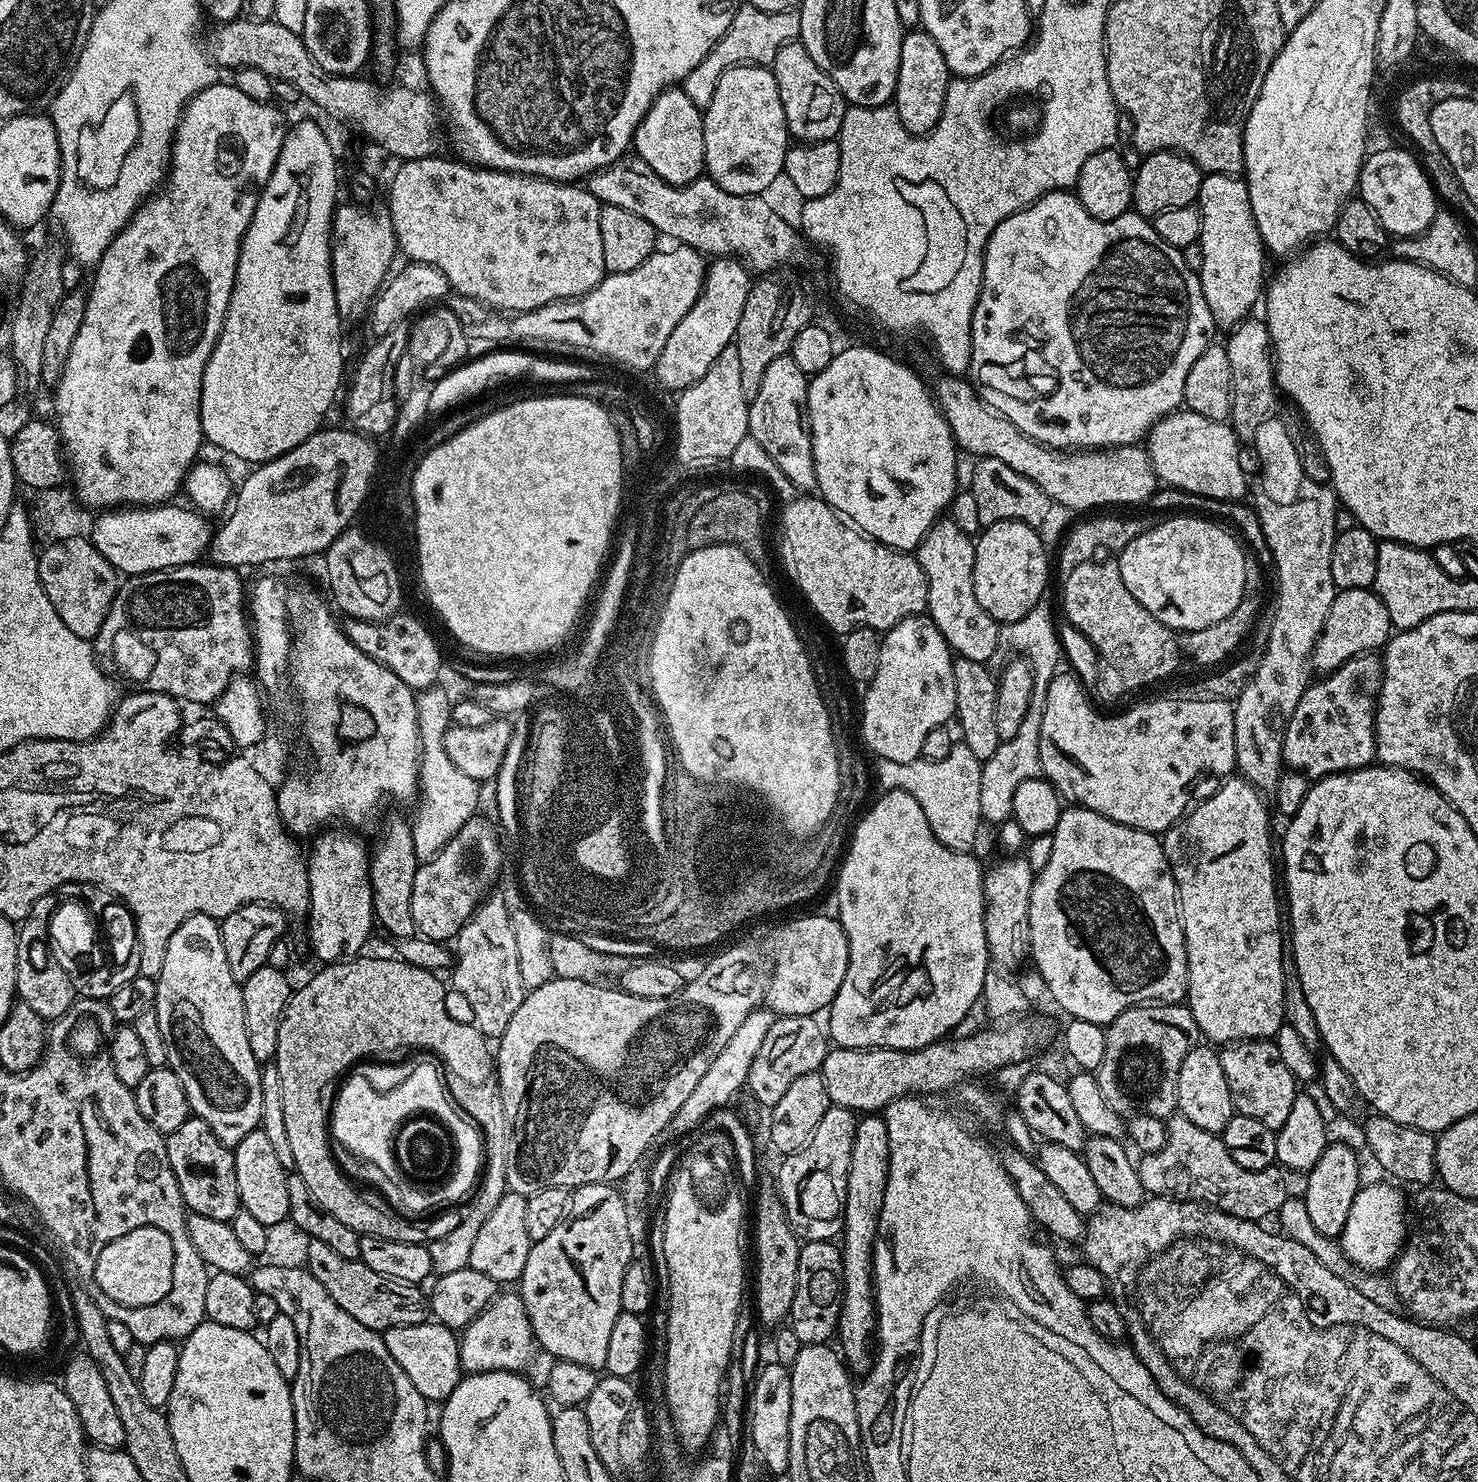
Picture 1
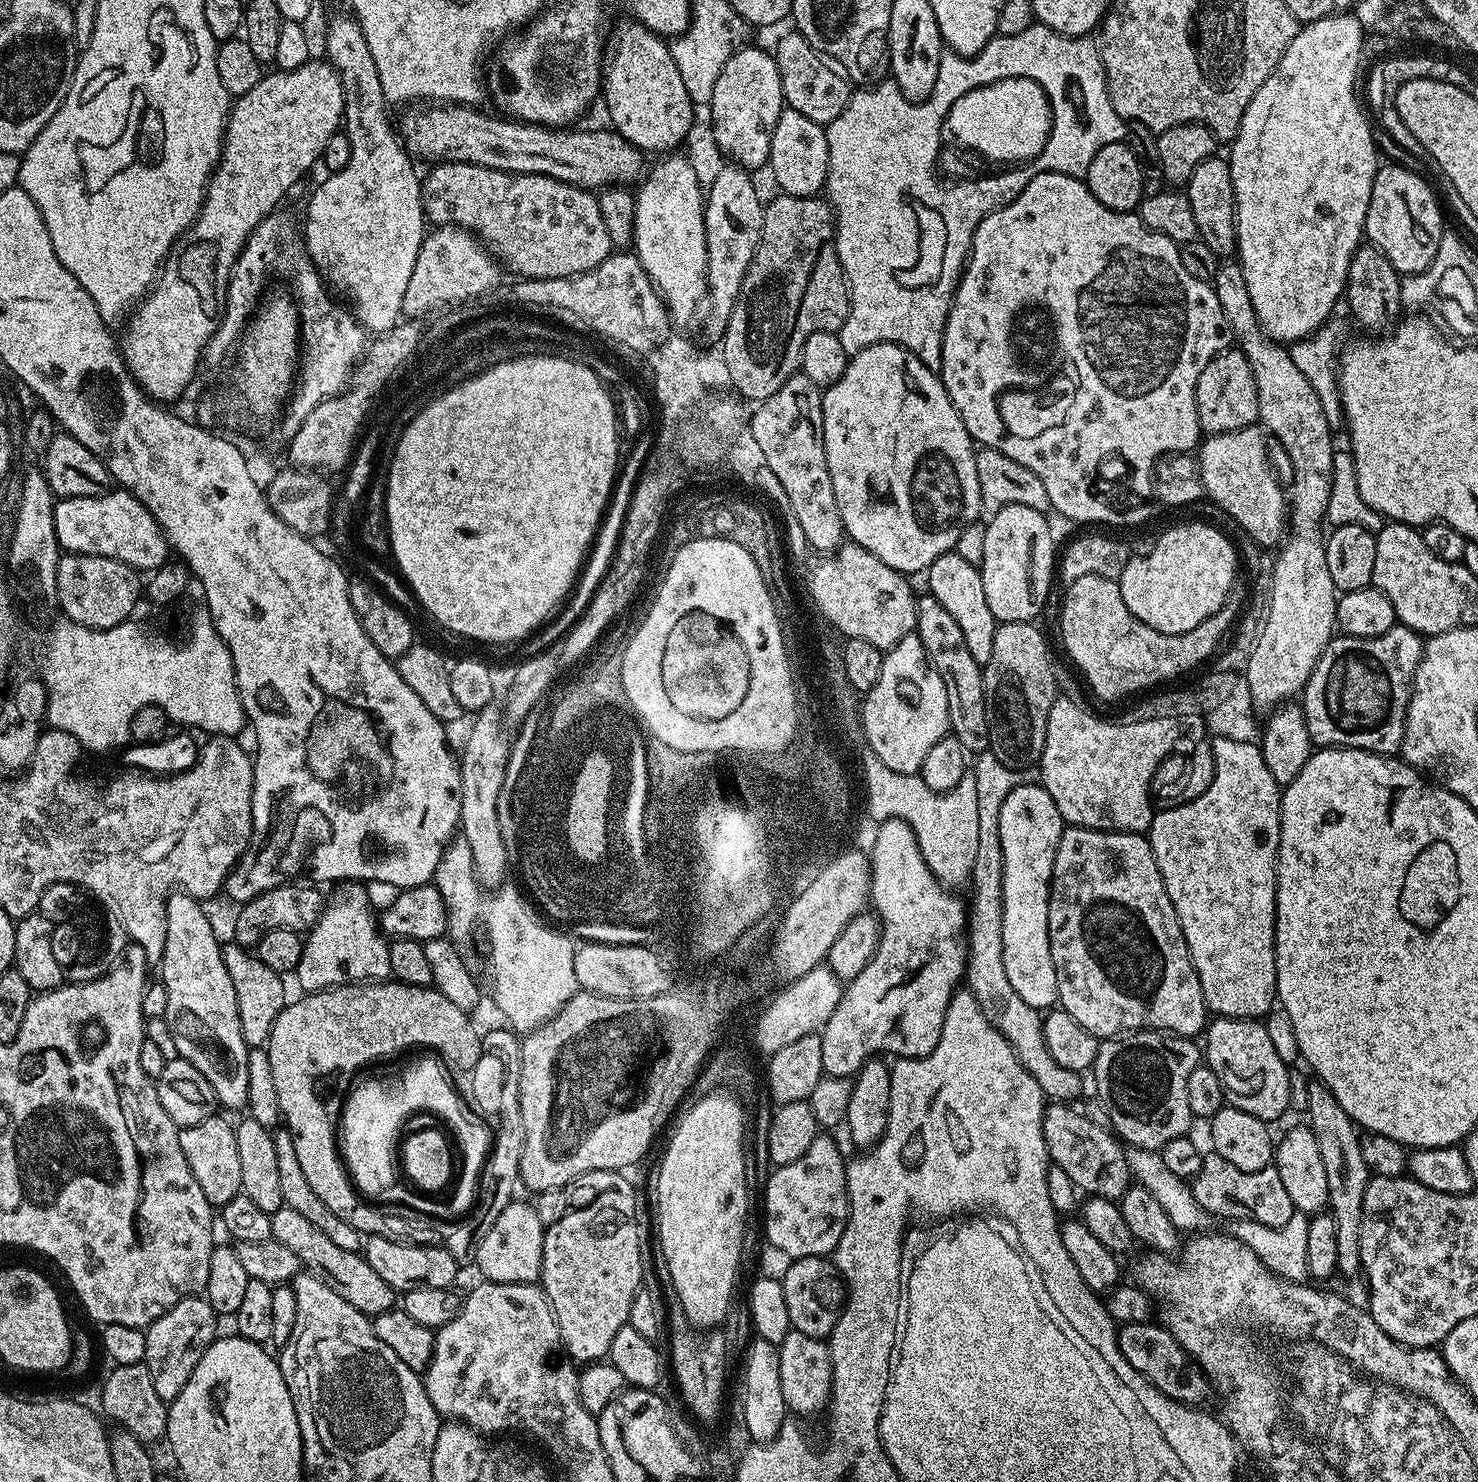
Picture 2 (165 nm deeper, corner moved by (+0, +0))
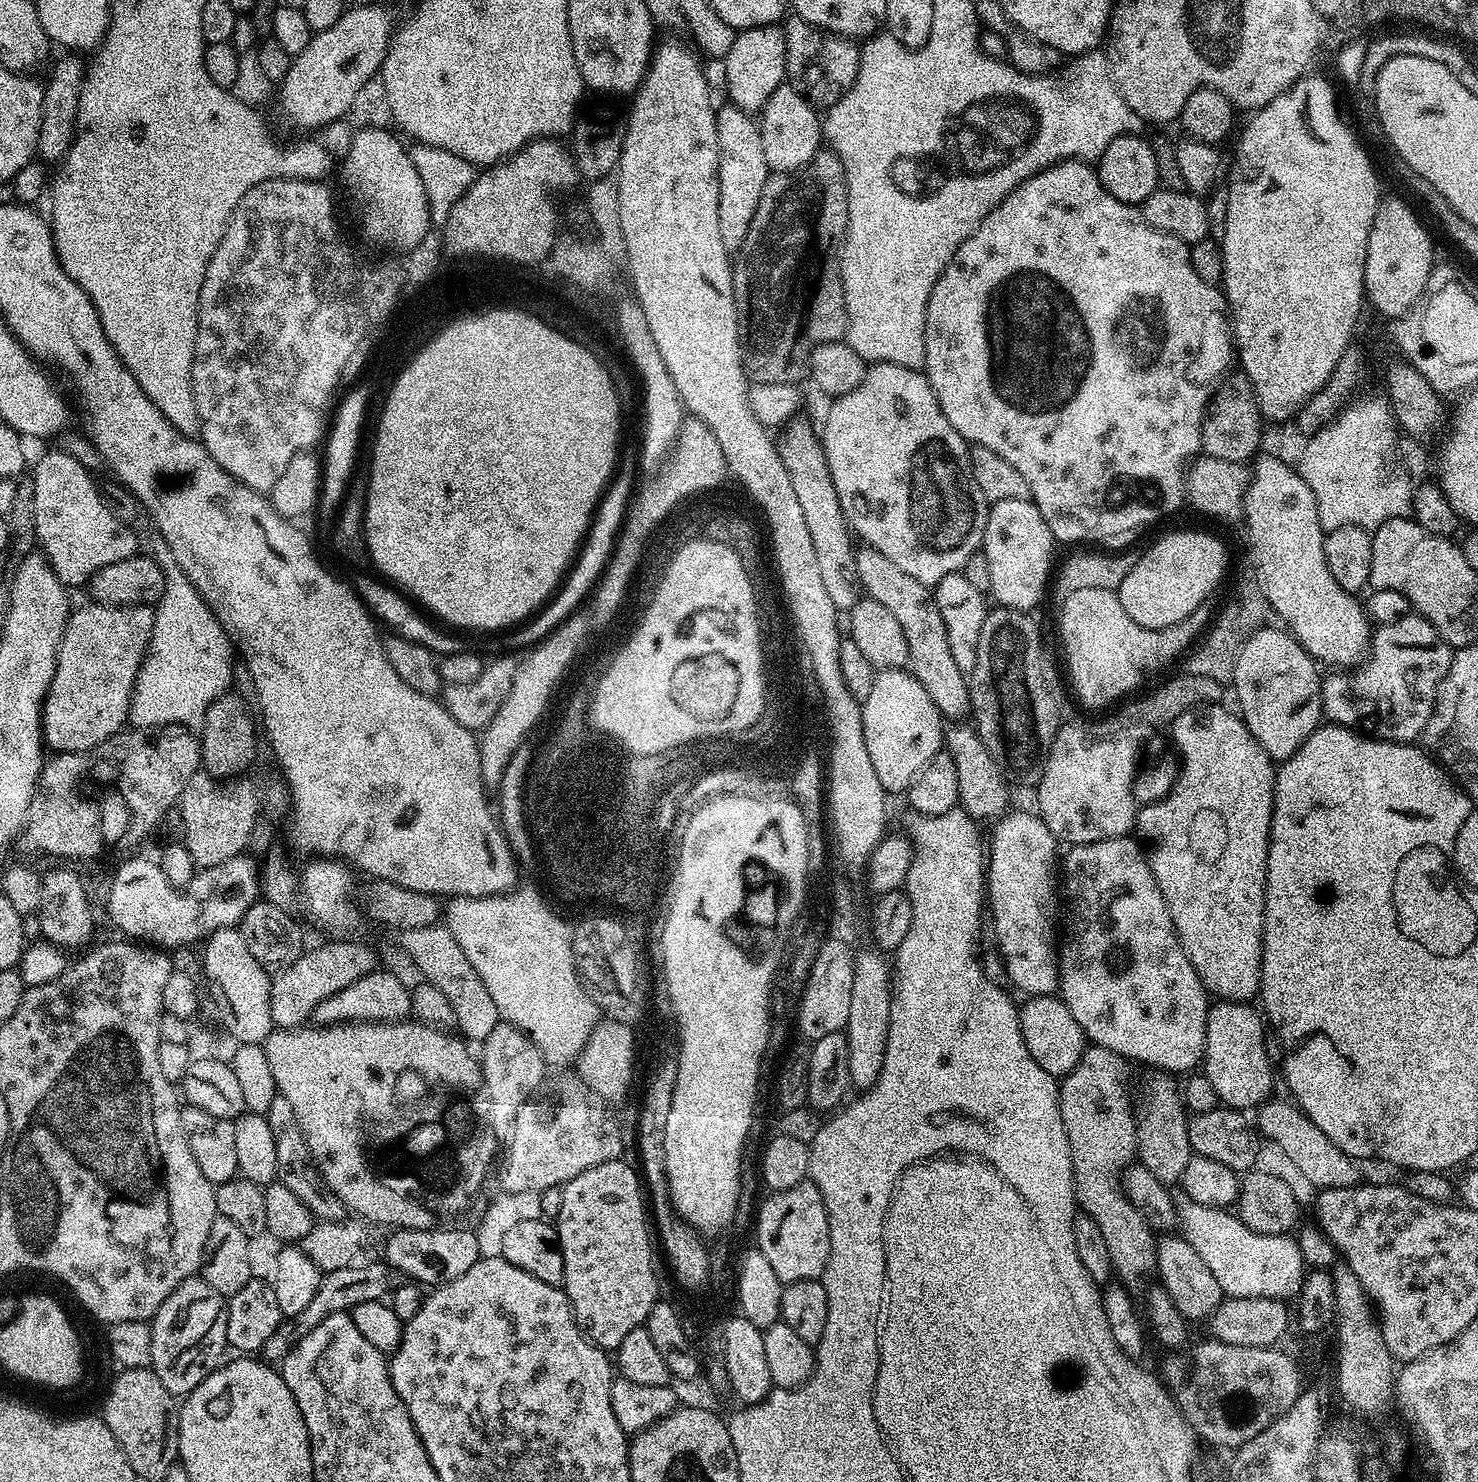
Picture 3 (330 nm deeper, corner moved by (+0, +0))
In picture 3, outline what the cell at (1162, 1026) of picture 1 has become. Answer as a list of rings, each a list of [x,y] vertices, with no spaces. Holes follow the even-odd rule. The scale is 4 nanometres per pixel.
[[[1159,1070],[1145,1071],[1140,1080],[1140,1090],[1134,1094],[1136,1114],[1136,1146],[1138,1160],[1163,1184],[1172,1186],[1186,1170],[1186,1162],[1194,1154],[1188,1137],[1189,1113],[1184,1107],[1181,1089],[1173,1077]]]

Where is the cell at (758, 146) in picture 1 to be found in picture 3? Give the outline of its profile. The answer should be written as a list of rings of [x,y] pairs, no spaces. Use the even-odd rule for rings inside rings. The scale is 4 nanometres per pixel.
[[[767,24],[737,31],[734,46],[722,59],[722,65],[724,80],[728,83],[727,99],[746,113],[759,113],[766,106],[770,94],[774,94],[774,90],[778,90],[778,86],[786,80],[788,67],[783,27]]]

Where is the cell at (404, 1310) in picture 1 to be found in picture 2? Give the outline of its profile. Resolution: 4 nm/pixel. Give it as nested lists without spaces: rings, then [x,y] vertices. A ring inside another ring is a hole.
[[[282,1207],[278,1211],[271,1213],[272,1217],[272,1239],[282,1242],[282,1246],[287,1246],[293,1254],[298,1254],[301,1265],[312,1275],[317,1276],[338,1298],[346,1298],[350,1306],[354,1306],[358,1311],[363,1312],[369,1318],[381,1316],[383,1312],[393,1311],[398,1294],[387,1284],[374,1274],[374,1270],[364,1261],[360,1252],[342,1250],[322,1230],[317,1230],[303,1214],[298,1214],[298,1210],[290,1210]]]

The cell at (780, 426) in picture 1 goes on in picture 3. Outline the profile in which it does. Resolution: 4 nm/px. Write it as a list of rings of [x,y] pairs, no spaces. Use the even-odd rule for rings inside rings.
[[[793,418],[784,425],[778,436],[778,447],[782,466],[790,474],[790,482],[794,485],[794,494],[802,506],[802,514],[806,517],[806,526],[810,529],[810,542],[814,542],[814,554],[818,561],[818,571],[822,577],[830,602],[834,602],[837,613],[851,613],[852,607],[860,603],[862,589],[858,578],[858,562],[856,561],[857,545],[852,544],[854,533],[844,517],[842,502],[838,502],[838,494],[834,490],[834,482],[830,478],[830,470],[826,462],[826,454],[821,437],[812,429],[808,420]]]

